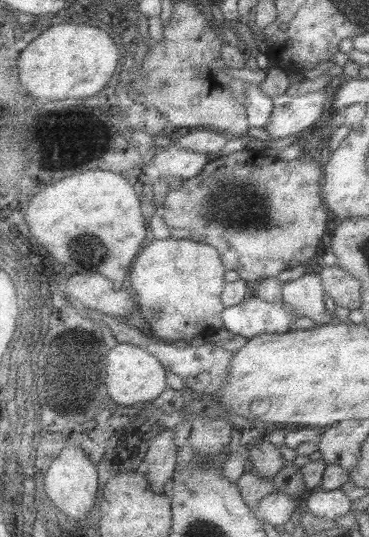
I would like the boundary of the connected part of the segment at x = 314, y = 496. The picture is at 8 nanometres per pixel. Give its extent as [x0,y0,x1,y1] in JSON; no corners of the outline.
[304,489,351,520]

